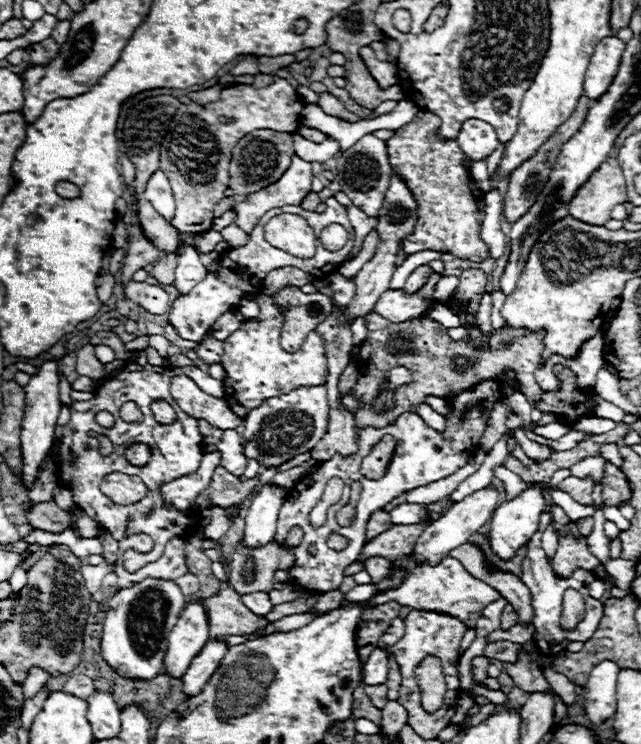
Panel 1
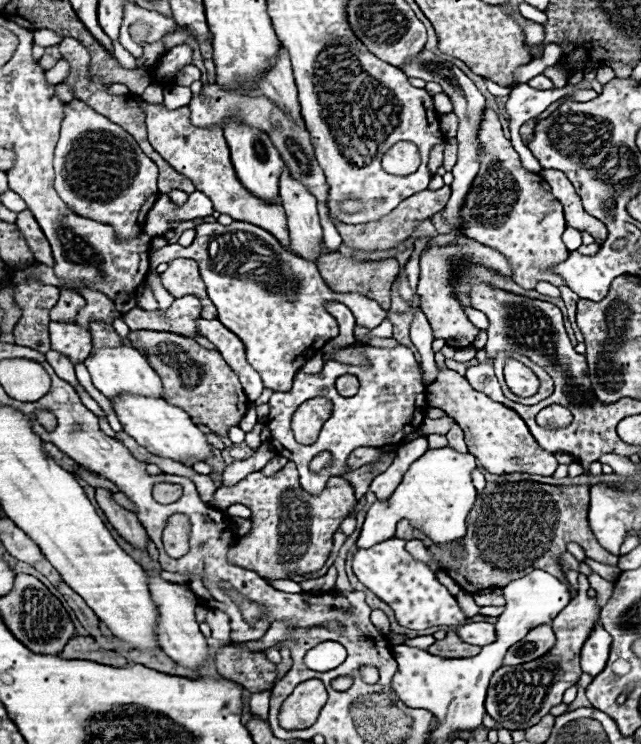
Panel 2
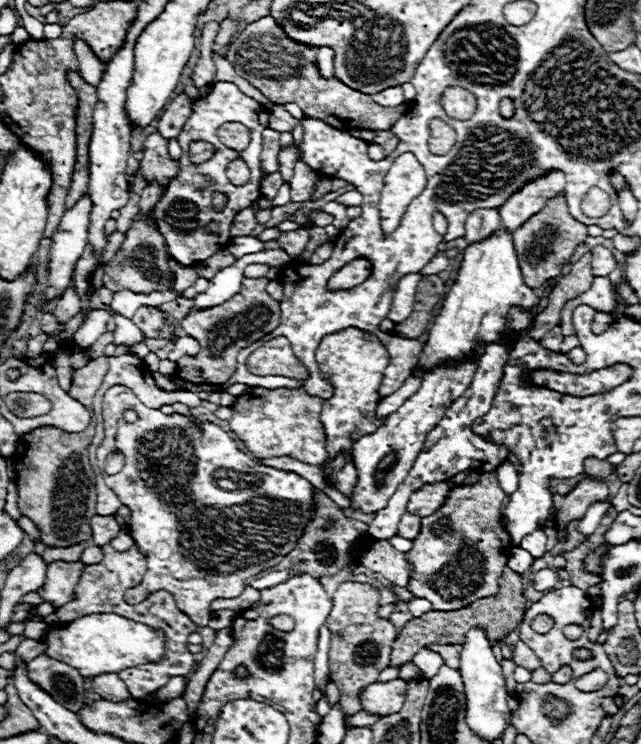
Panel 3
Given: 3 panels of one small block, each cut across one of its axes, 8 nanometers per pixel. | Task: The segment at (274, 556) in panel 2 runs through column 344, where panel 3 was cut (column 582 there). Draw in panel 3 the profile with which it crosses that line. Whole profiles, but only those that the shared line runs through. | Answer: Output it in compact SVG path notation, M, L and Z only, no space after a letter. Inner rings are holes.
M591 478L581 480L577 486L567 495L554 494L554 506L556 506L556 524L560 538L566 534L566 524L570 520L580 520L586 512L586 508L596 502L608 498L608 486L604 482L598 482Z

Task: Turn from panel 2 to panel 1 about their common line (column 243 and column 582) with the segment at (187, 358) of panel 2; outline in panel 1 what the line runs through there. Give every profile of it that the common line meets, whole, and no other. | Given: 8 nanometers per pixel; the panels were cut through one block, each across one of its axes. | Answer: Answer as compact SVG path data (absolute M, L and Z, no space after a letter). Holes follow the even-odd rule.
M558 364L558 366L554 366L554 374L560 382L560 390L544 392L544 396L536 404L536 408L544 414L562 416L562 420L566 424L574 424L582 416L594 416L596 404L592 402L592 394L588 394L576 386L574 372Z

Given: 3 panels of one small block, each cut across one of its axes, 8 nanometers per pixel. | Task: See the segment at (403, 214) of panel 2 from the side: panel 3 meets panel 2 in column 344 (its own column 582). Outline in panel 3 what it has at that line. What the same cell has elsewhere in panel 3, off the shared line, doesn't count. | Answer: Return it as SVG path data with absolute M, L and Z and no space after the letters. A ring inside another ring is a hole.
M564 194L548 200L546 208L542 208L536 216L532 216L532 220L524 222L522 228L516 230L512 236L524 284L528 284L530 288L540 288L548 278L560 276L564 262L568 262L574 256L576 246L584 244L586 238L588 230L584 224L580 224L568 214Z

